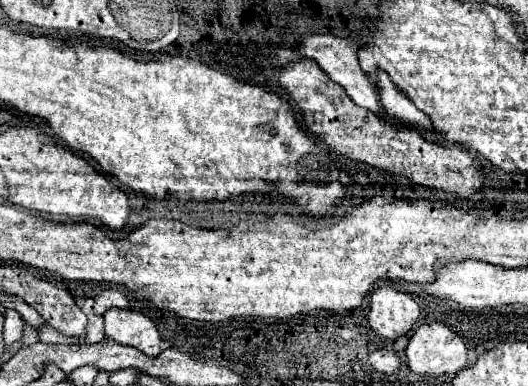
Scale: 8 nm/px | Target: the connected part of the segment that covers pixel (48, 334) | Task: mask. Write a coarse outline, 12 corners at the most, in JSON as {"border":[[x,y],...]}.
{"border":[[42,327],[40,341],[44,343],[82,343],[76,337],[64,337],[52,327]]}

